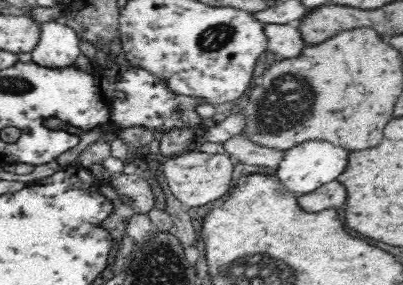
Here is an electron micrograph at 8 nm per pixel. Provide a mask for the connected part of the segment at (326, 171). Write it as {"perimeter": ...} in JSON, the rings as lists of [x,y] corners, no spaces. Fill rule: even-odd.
{"perimeter":[[[308,141],[299,143],[296,147],[286,150],[284,159],[277,166],[276,176],[285,189],[294,194],[307,194],[322,187],[324,183],[334,181],[340,173],[344,173],[348,165],[348,151],[324,141]]]}

